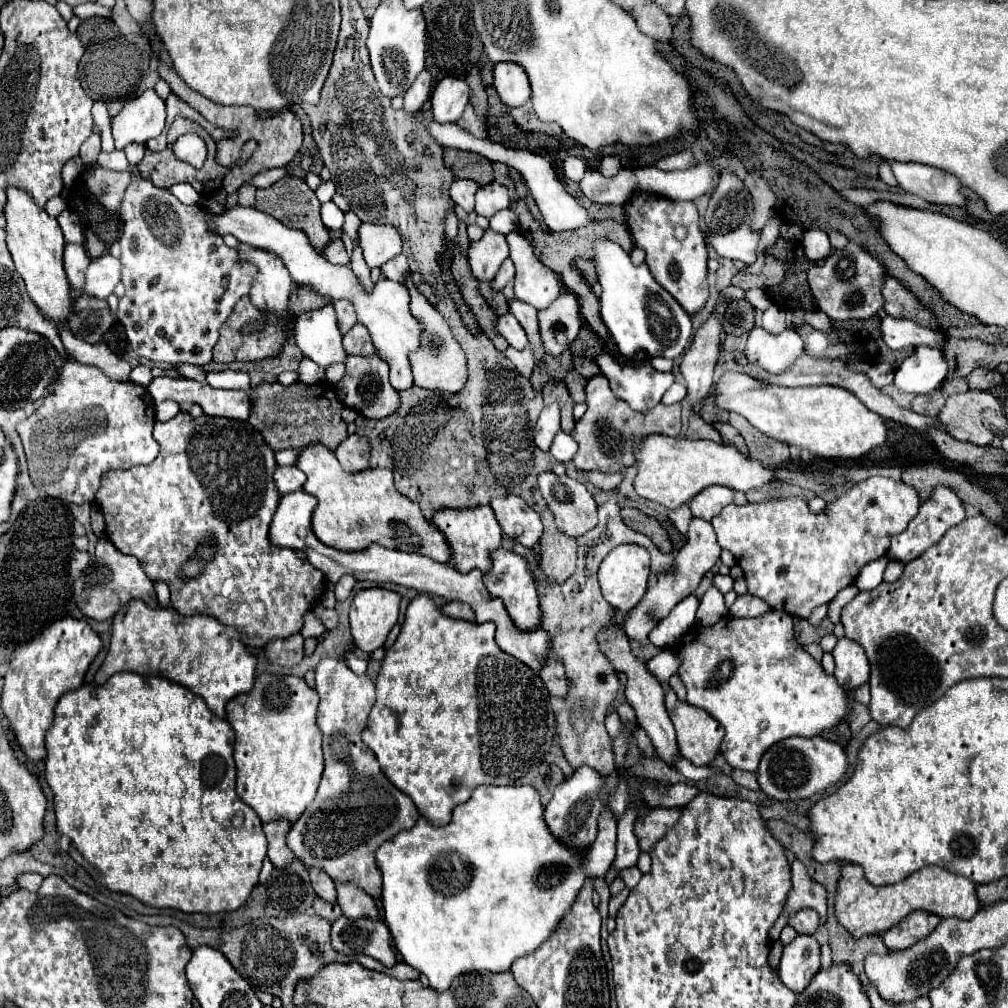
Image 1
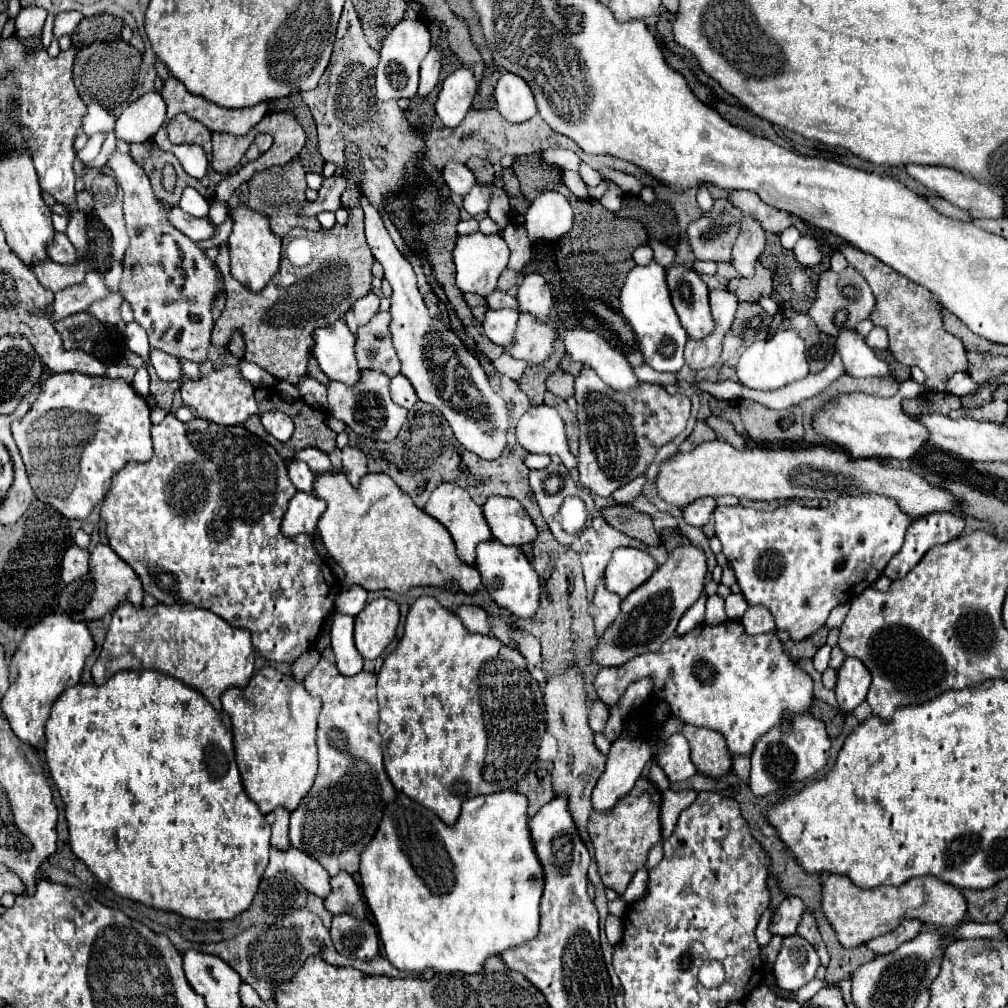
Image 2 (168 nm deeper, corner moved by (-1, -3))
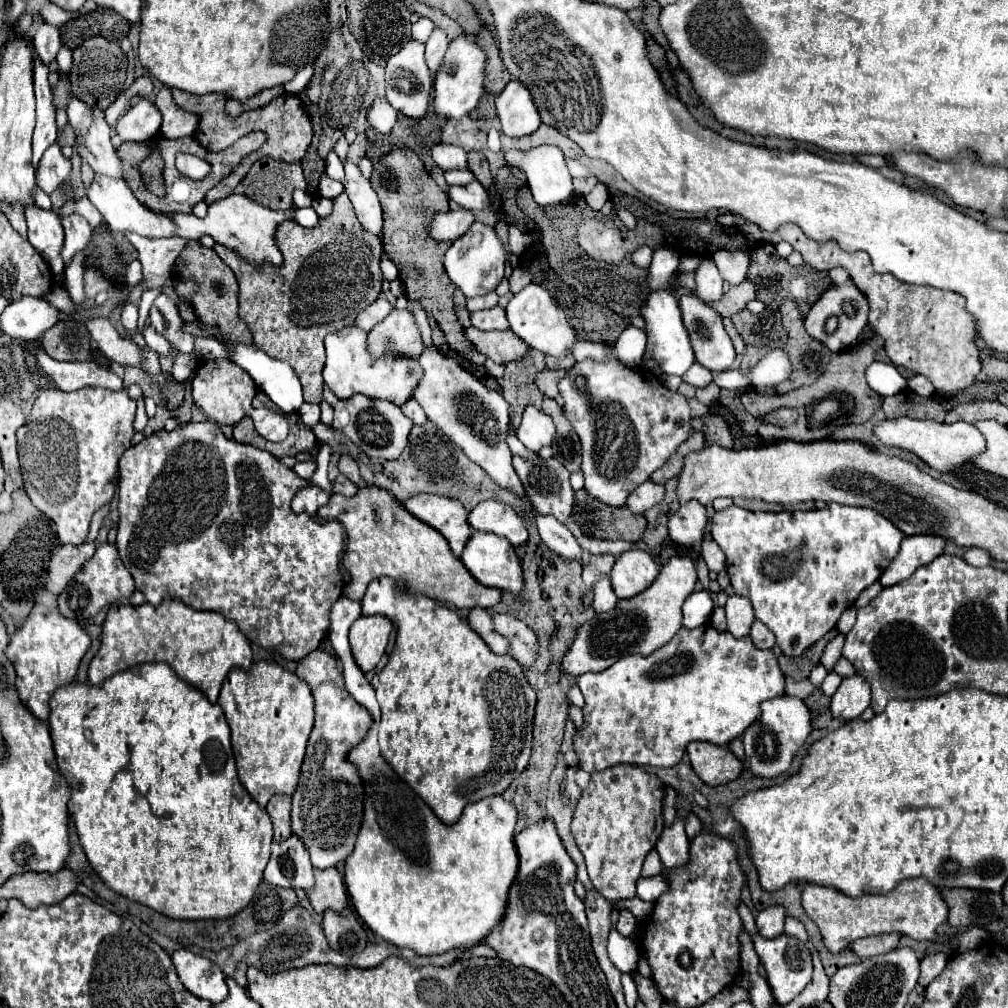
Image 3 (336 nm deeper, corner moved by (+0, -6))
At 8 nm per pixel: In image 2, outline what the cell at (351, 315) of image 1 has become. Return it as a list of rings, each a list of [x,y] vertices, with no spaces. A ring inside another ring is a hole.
[[[367,293],[365,297],[357,299],[345,313],[345,321],[349,329],[355,333],[359,325],[367,323],[377,313],[377,309],[379,309],[379,297],[375,293]]]

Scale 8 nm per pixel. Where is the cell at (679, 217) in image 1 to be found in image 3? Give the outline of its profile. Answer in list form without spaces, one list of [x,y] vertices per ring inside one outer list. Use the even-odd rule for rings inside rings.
[[[682,296],[682,320],[692,338],[696,360],[710,372],[730,370],[736,350],[722,326],[722,318],[698,296]]]

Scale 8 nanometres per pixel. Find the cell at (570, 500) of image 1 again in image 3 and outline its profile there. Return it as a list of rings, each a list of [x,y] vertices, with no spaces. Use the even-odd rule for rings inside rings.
[[[522,456],[512,458],[516,474],[520,476],[526,494],[530,494],[530,500],[534,502],[534,508],[540,514],[552,514],[560,522],[570,518],[572,504],[574,504],[574,490],[570,488],[570,474],[568,470],[556,460],[542,460],[536,458],[530,464]]]

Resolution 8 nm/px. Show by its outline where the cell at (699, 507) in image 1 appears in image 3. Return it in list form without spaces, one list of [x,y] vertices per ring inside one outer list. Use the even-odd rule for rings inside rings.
[[[698,502],[682,504],[668,520],[668,534],[676,544],[692,546],[702,542],[706,528],[706,510]]]

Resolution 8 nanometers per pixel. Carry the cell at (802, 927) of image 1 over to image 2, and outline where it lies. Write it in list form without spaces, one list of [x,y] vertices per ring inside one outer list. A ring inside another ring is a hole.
[[[787,897],[777,907],[773,919],[771,919],[771,933],[781,937],[791,937],[797,933],[797,927],[801,923],[801,917],[805,913],[805,905],[799,897]]]

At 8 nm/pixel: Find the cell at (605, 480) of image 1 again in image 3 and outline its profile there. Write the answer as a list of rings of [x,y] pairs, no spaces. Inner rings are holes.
[[[646,480],[644,484],[640,484],[634,490],[634,494],[630,494],[630,498],[628,498],[626,504],[636,514],[644,514],[646,510],[654,508],[656,504],[660,504],[664,500],[664,492],[666,492],[664,484],[656,484],[656,488],[654,488],[654,482]]]

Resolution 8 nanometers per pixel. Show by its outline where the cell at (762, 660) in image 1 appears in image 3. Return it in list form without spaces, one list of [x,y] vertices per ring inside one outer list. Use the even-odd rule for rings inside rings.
[[[700,626],[700,628],[694,628],[694,630],[680,628],[676,632],[676,636],[666,646],[654,650],[650,656],[634,654],[634,656],[628,656],[628,658],[618,660],[616,664],[612,664],[604,672],[582,674],[578,678],[578,686],[580,686],[582,694],[584,694],[584,708],[582,708],[584,726],[582,728],[576,728],[576,732],[574,732],[574,750],[576,750],[578,766],[584,772],[592,774],[592,772],[600,772],[600,770],[612,768],[616,764],[638,764],[638,766],[642,764],[642,766],[670,768],[670,766],[676,766],[682,760],[682,756],[686,754],[688,742],[702,740],[702,742],[712,742],[712,744],[728,744],[730,740],[742,736],[742,730],[746,730],[746,726],[750,726],[750,722],[754,722],[754,718],[758,718],[758,706],[760,706],[760,702],[764,702],[768,698],[774,698],[778,694],[784,694],[784,674],[780,672],[778,662],[776,662],[776,656],[772,654],[772,650],[758,650],[752,644],[750,636],[734,638],[730,632],[718,632],[714,626],[704,626],[704,628]]]

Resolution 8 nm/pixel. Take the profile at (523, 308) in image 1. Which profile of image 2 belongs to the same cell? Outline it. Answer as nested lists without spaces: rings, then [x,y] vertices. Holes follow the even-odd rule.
[[[493,291],[487,297],[487,305],[489,305],[489,309],[515,309],[515,311],[519,311],[517,299],[507,293],[501,293],[501,291]]]

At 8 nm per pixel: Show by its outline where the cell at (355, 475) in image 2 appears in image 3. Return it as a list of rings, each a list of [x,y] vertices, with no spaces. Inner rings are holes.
[[[340,456],[340,462],[338,462],[338,468],[340,468],[340,472],[346,476],[346,478],[350,478],[352,482],[360,482],[360,474],[358,474],[358,464],[354,462],[354,458],[352,456]]]

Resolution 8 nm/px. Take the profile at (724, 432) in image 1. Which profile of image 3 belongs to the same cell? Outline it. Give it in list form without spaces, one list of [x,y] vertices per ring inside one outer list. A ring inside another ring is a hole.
[[[706,414],[702,418],[692,420],[692,430],[700,430],[706,438],[706,446],[718,444],[722,448],[732,448],[732,436],[728,430],[728,424],[718,414]]]

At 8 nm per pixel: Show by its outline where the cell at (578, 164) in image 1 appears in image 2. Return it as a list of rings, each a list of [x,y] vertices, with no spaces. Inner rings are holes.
[[[581,163],[581,165],[579,165],[579,175],[583,177],[583,181],[585,181],[589,187],[595,187],[595,185],[599,185],[599,183],[603,181],[603,177],[601,177],[595,169],[591,169],[587,163]]]

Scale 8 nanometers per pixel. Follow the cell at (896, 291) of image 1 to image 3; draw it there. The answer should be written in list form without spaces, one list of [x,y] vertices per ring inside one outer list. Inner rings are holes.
[[[784,226],[778,232],[764,232],[764,242],[776,244],[778,240],[790,242],[792,248],[798,250],[804,262],[808,262],[814,270],[830,270],[830,266],[842,266],[848,270],[856,288],[866,294],[870,306],[870,326],[886,340],[886,354],[896,366],[904,366],[926,376],[936,390],[948,394],[974,384],[978,372],[982,370],[982,360],[976,346],[976,320],[966,312],[962,294],[932,286],[904,284],[892,274],[878,274],[874,272],[866,252],[846,254],[844,250],[838,250],[834,242],[818,244],[802,234],[798,226]]]

